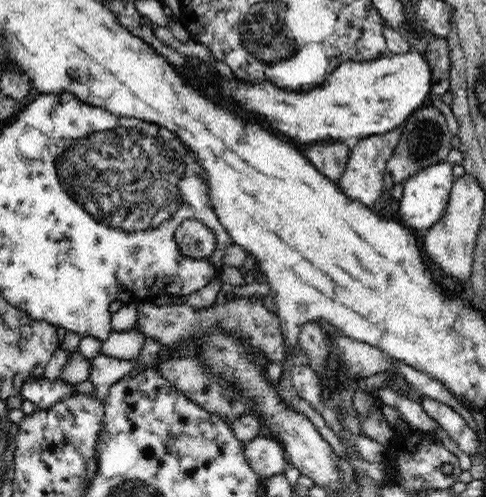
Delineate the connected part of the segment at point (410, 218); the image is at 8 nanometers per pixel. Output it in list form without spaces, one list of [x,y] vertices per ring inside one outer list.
[[[448,161],[438,162],[438,164],[419,170],[403,182],[403,195],[399,200],[399,214],[402,224],[408,228],[425,232],[435,222],[438,222],[438,219],[442,218],[445,208],[448,206],[450,189],[455,180],[452,173],[453,165]]]

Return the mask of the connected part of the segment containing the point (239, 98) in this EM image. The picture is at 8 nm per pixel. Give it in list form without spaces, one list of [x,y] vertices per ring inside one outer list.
[[[410,50],[404,54],[396,54],[394,58],[380,58],[354,62],[348,61],[338,65],[326,80],[315,86],[314,90],[304,92],[288,92],[278,86],[270,86],[270,82],[238,82],[236,79],[220,77],[216,81],[218,95],[221,98],[230,98],[236,106],[244,108],[250,114],[261,118],[268,126],[286,134],[287,138],[308,144],[309,142],[327,142],[346,140],[355,142],[372,134],[384,134],[401,126],[405,120],[415,112],[420,104],[424,104],[424,98],[430,96],[430,70],[429,62],[425,56],[420,56],[417,50]]]

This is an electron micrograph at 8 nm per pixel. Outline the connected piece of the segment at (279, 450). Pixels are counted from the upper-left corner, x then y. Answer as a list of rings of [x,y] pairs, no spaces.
[[[260,436],[249,443],[242,442],[242,447],[248,465],[252,466],[260,480],[283,474],[286,470],[286,454],[278,440]]]

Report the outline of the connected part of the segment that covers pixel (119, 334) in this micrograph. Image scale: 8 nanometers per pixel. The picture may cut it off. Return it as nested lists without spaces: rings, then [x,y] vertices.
[[[136,327],[125,331],[112,329],[109,337],[101,342],[99,352],[112,358],[130,360],[139,356],[145,338]]]

